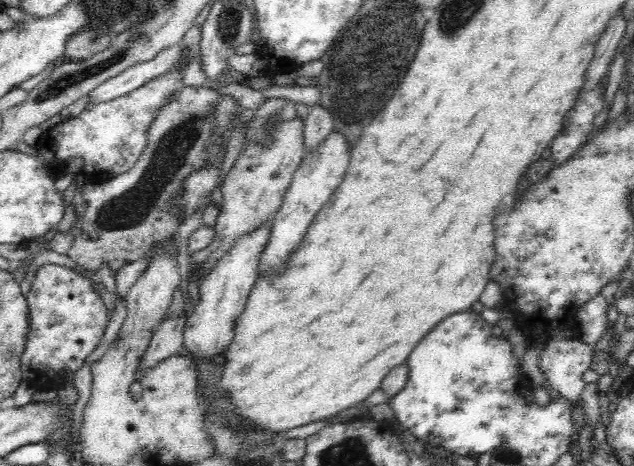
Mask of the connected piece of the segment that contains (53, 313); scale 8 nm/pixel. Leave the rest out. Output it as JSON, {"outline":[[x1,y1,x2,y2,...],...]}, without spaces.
{"outline":[[43,264,37,268,31,290,27,297,28,314,31,317,31,328,23,344,23,353,20,359,21,380,28,382,36,390,55,388,58,400,73,410,73,403,77,400,77,391,72,384,63,381,67,372,76,372,84,361,93,353,93,350,103,336,107,326,107,311,102,300,93,292,91,282,82,278,77,272,57,266,57,264]]}

